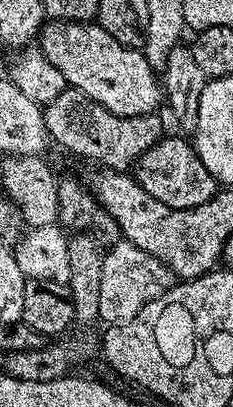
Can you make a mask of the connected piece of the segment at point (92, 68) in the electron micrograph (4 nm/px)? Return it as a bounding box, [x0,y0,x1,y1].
[40,20,164,116]

